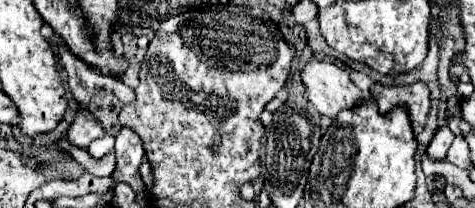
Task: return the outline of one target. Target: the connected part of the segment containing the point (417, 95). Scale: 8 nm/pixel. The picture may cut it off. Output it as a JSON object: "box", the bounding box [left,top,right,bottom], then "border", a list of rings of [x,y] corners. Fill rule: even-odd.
{"box":[371,82,429,134],"border":[[[423,82],[411,86],[383,86],[373,84],[371,96],[375,96],[379,112],[391,112],[395,106],[403,106],[409,114],[415,134],[423,132],[429,114],[429,88]]]}

